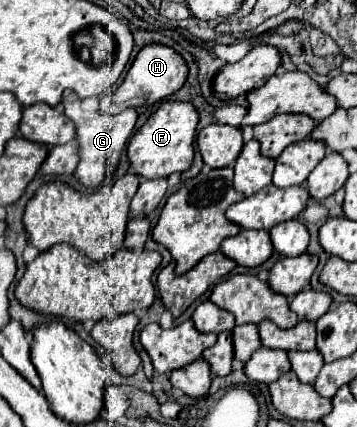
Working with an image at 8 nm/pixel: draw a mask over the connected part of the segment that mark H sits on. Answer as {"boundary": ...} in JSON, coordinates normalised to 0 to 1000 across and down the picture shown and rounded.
{"boundary":[[[423,98],[389,117],[378,131],[350,187],[311,225],[311,267],[328,267],[350,253],[384,253],[401,244],[434,244],[445,234],[473,230],[485,215],[496,215],[524,187],[524,150],[501,122],[490,122],[473,108]]]}

